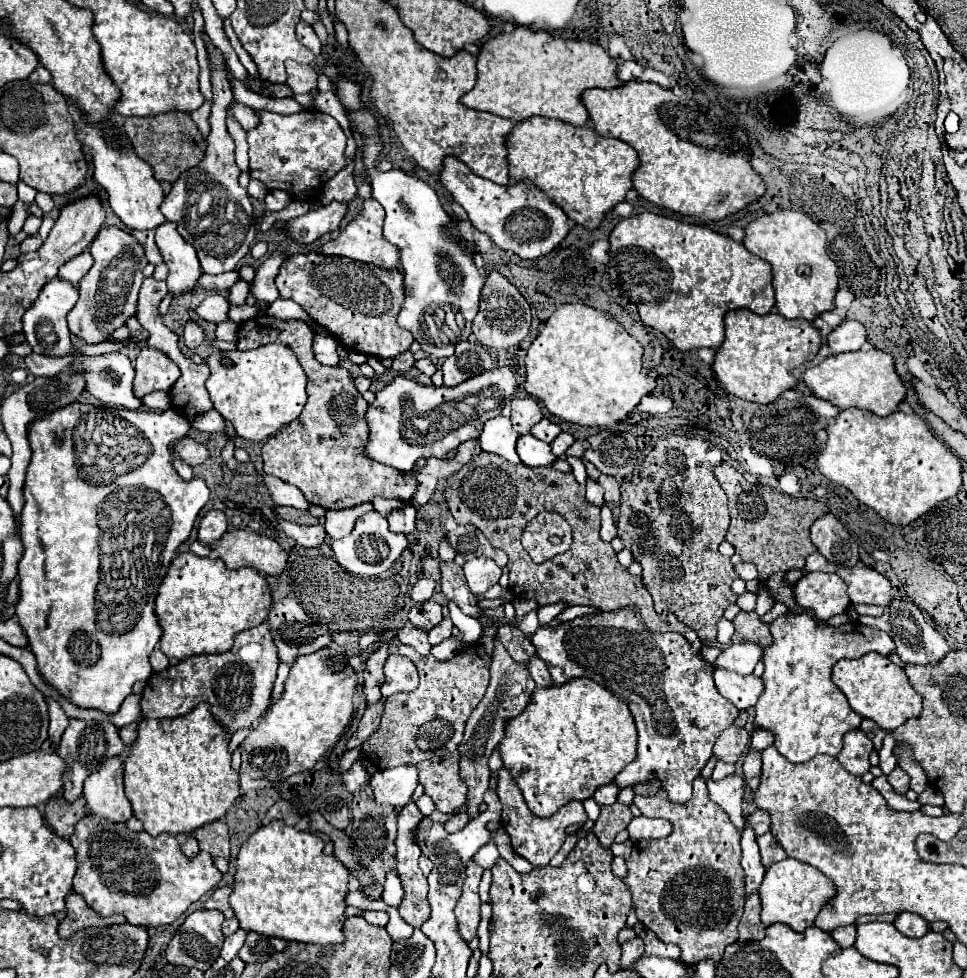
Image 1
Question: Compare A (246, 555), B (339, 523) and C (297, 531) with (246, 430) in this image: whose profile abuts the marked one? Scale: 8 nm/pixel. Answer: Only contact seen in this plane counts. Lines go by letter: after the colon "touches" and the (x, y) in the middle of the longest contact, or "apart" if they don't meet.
A: apart
B: apart
C: apart

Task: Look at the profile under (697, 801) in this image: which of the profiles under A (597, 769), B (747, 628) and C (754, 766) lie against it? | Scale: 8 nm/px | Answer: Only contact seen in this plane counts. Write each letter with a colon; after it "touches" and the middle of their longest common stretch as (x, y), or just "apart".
A: apart
B: apart
C: apart

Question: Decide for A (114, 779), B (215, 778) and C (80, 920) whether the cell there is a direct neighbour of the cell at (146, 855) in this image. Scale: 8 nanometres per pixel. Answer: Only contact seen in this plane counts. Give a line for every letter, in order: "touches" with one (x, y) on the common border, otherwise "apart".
A: touches (106, 819)
B: touches (151, 834)
C: touches (94, 910)

